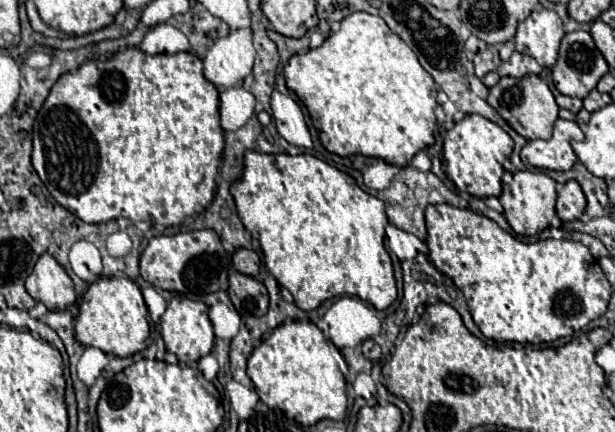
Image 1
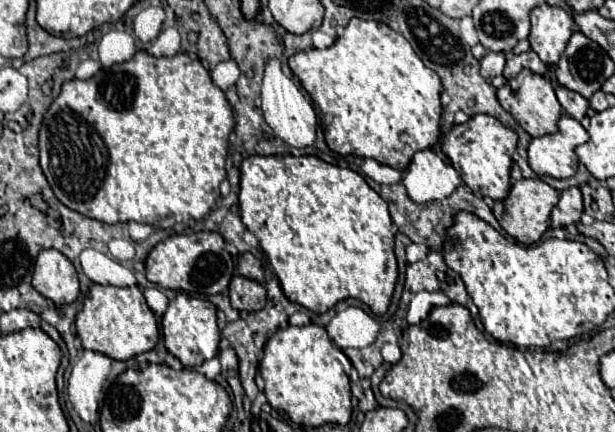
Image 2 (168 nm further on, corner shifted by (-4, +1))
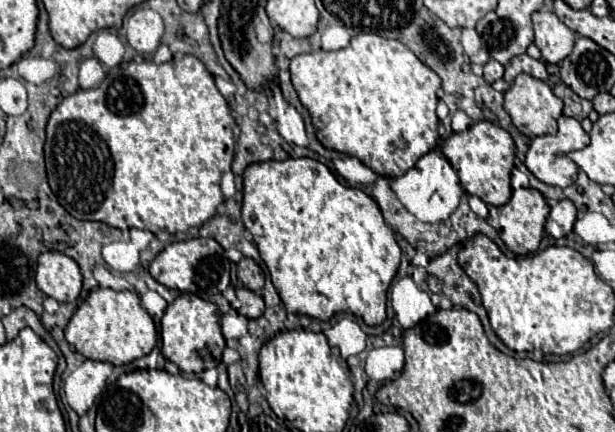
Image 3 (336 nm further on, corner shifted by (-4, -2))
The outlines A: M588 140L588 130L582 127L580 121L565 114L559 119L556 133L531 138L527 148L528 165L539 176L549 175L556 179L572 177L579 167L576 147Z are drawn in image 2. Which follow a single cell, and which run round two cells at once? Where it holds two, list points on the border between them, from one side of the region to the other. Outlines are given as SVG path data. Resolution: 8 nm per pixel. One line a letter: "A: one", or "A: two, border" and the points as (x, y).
A: one

